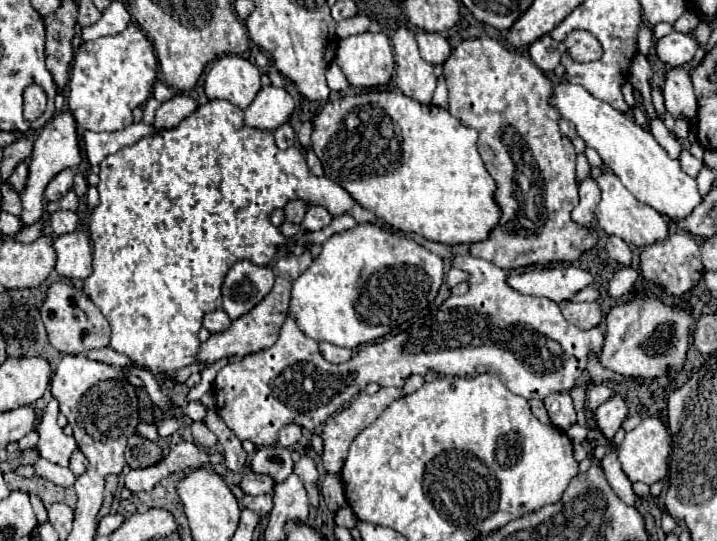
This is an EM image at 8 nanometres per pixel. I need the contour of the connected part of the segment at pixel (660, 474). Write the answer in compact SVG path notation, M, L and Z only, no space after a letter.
M646 417L636 429L628 431L624 437L624 443L618 451L618 459L622 463L622 471L626 477L636 483L642 481L646 485L652 485L666 477L668 473L668 455L670 455L670 433L664 427L664 423L656 417Z

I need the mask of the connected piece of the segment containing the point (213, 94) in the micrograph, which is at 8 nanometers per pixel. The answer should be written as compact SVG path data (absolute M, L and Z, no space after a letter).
M238 55L218 57L204 81L204 93L208 99L226 99L240 109L246 109L258 91L258 67Z

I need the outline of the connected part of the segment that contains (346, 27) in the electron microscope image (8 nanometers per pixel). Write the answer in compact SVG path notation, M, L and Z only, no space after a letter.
M356 15L350 19L342 19L336 27L336 35L340 39L346 39L350 35L358 35L358 33L368 31L368 27L370 27L370 19L366 15Z

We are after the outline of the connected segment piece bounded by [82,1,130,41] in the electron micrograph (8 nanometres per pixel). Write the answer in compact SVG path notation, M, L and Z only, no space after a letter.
M112 1L110 7L98 19L98 23L94 23L90 27L82 27L82 41L94 41L104 35L122 33L128 23L130 23L130 15L128 15L126 7L120 1Z

